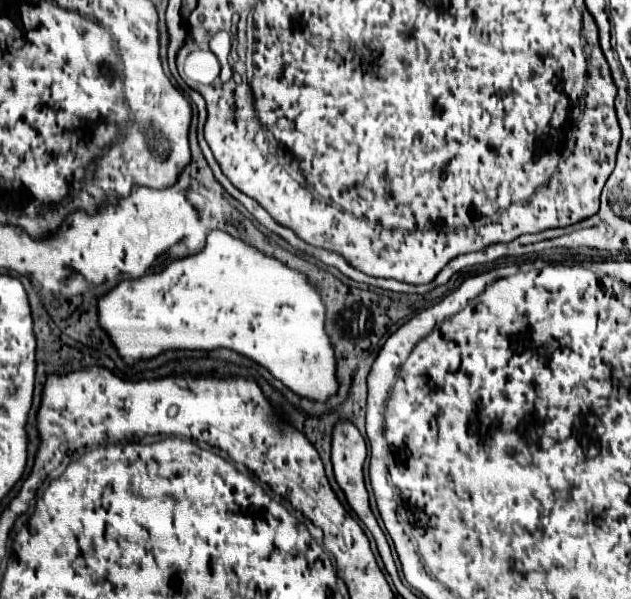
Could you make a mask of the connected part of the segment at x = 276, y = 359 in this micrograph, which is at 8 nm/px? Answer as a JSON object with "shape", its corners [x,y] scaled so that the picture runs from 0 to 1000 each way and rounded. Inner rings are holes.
{"shape":[[[336,386],[326,399],[326,412],[314,426],[276,436],[247,459],[190,469],[174,489],[158,496],[155,523],[158,546],[174,559],[200,606],[244,596],[266,583],[365,579],[399,596],[479,663],[517,669],[536,649],[529,583],[513,549],[513,506],[507,503],[504,482],[488,476],[485,459],[355,386]],[[333,429],[342,429],[342,439],[333,439]]]}

